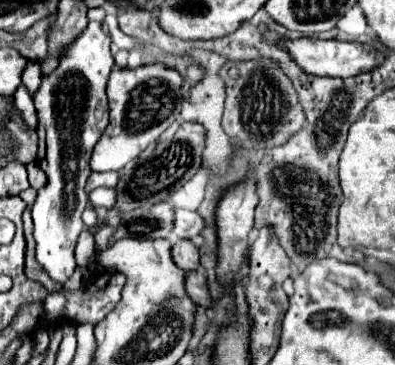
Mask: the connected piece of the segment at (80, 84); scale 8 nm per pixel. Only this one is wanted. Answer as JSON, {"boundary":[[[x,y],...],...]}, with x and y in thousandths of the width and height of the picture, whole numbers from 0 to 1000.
{"boundary":[[[225,60],[210,93],[200,93],[200,104],[159,137],[149,181],[129,203],[104,208],[104,236],[84,258],[99,323],[94,345],[104,345],[109,362],[94,449],[119,477],[119,504],[94,521],[94,548],[78,575],[94,663],[89,707],[119,756],[144,778],[165,778],[195,734],[190,674],[200,641],[215,630],[205,581],[220,570],[220,532],[210,515],[230,477],[225,433],[276,340],[266,230],[291,181],[276,121],[281,104],[256,88],[256,66]]]}

